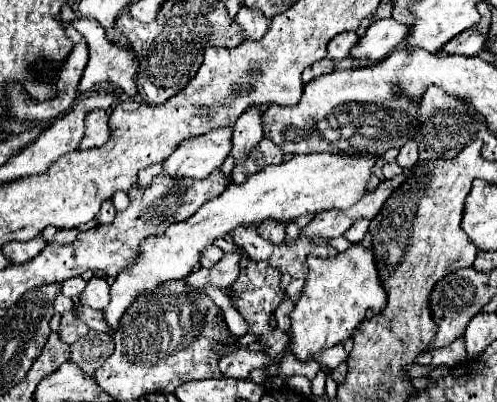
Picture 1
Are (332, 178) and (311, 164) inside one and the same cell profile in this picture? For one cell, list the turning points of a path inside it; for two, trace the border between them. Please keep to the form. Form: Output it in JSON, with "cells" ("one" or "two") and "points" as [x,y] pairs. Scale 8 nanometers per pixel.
{"cells":"one","points":[[320,173]]}

